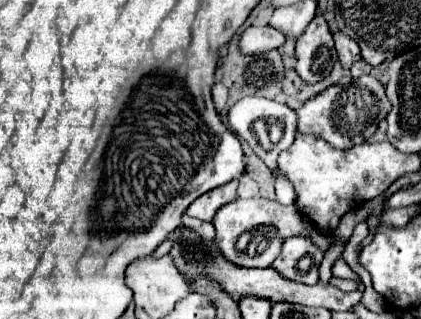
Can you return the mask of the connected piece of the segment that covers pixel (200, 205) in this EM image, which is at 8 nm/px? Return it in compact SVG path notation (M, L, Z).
M238 179L222 185L220 189L208 191L204 197L196 199L196 201L188 207L188 213L186 213L186 215L196 217L196 219L200 219L200 221L212 221L212 217L216 215L216 211L218 211L222 205L238 199L236 189L238 189Z

